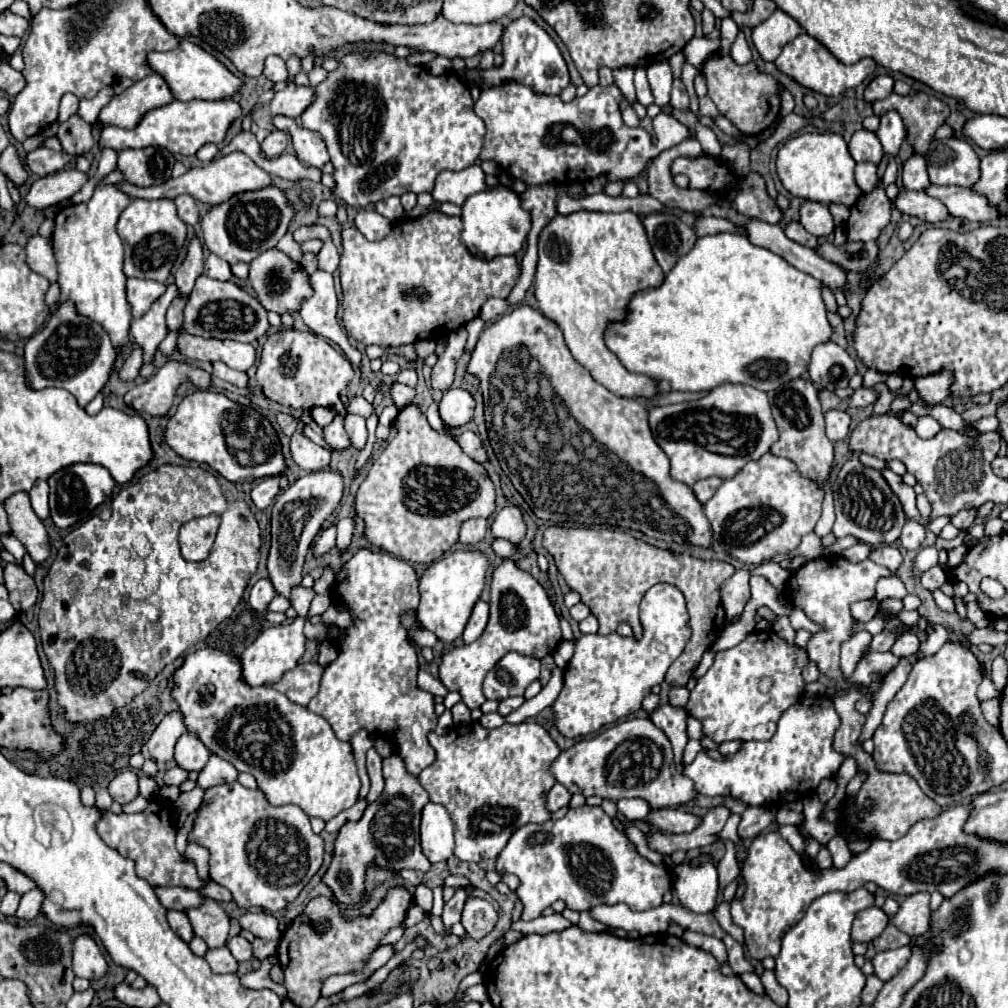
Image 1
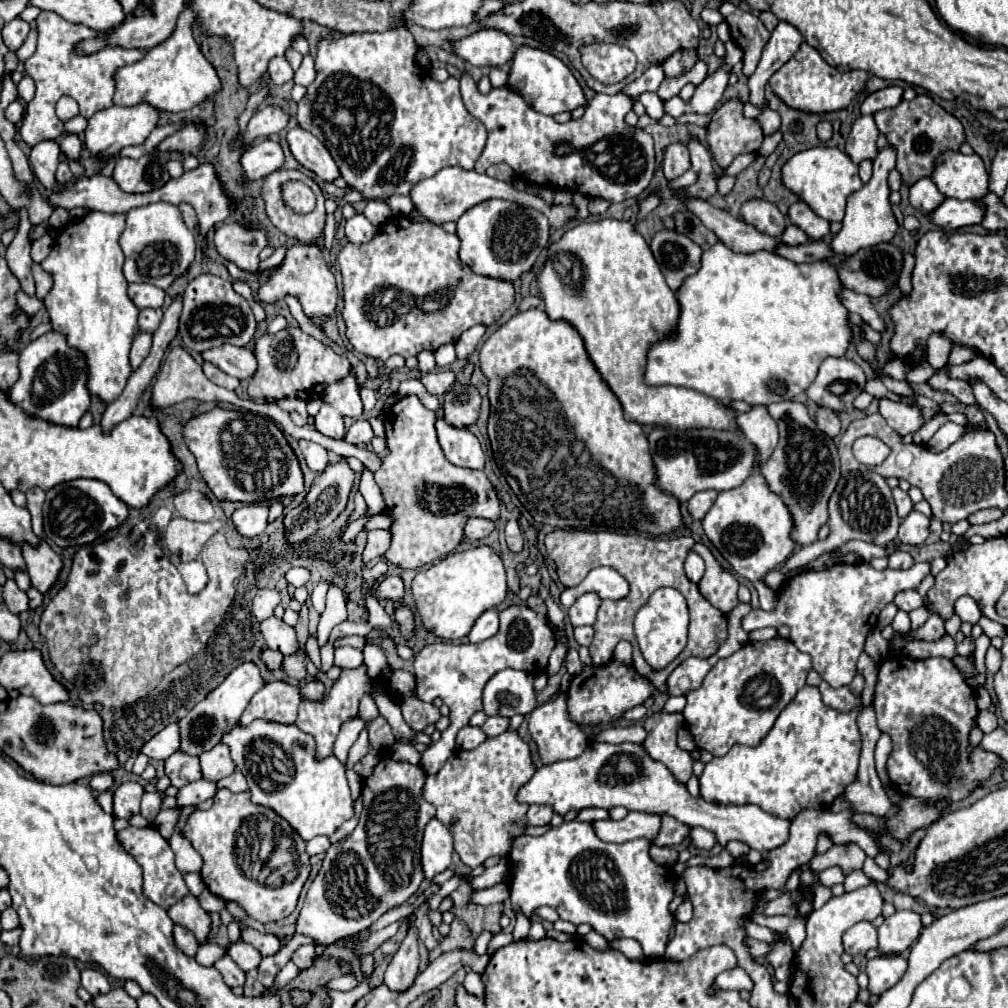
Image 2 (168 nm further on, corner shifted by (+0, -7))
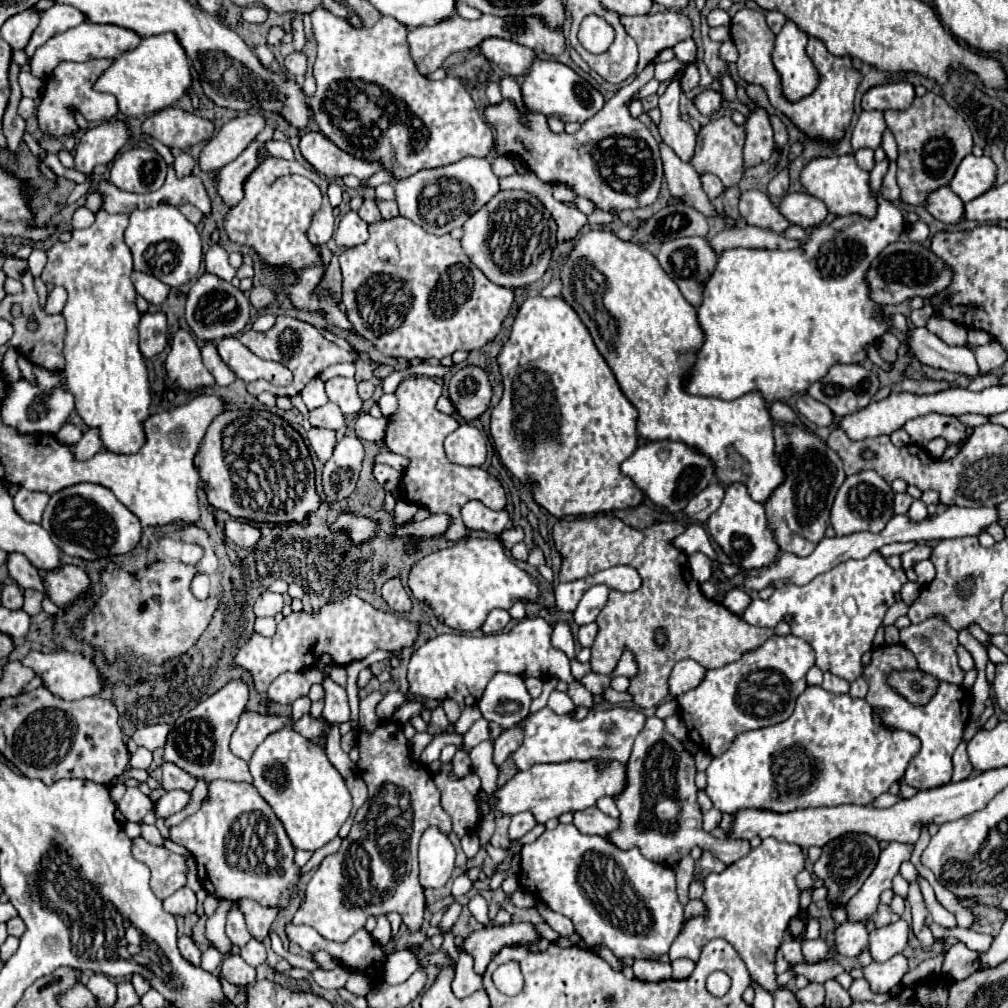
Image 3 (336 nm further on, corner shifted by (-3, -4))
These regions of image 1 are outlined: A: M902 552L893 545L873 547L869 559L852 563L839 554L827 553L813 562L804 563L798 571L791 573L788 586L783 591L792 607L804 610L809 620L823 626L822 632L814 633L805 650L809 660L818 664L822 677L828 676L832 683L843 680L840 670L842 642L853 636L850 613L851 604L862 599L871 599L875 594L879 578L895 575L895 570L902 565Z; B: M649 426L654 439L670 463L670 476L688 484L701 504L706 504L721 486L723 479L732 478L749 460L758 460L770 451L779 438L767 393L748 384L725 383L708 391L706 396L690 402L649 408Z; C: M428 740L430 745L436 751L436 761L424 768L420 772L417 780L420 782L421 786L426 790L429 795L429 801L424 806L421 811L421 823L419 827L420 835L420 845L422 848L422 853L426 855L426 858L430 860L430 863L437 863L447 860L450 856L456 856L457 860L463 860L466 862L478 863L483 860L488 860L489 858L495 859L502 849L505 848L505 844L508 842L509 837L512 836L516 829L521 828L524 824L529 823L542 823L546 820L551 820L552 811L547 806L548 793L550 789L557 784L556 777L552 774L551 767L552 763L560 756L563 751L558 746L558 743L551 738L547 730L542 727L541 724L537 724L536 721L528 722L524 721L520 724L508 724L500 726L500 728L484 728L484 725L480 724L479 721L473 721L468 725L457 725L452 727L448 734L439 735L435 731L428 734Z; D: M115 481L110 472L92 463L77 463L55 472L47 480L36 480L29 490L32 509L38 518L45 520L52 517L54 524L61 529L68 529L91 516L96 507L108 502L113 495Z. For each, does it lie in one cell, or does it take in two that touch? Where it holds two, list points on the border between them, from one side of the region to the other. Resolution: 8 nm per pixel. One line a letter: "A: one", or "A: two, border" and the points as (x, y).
A: two, border (868, 559), (881, 566), (894, 572)
B: two, border (722, 479), (717, 475), (709, 475), (696, 480), (690, 486)
C: two, border (429, 801), (439, 803), (447, 811), (453, 823), (453, 854)
D: two, border (47, 481), (48, 499), (49, 516)

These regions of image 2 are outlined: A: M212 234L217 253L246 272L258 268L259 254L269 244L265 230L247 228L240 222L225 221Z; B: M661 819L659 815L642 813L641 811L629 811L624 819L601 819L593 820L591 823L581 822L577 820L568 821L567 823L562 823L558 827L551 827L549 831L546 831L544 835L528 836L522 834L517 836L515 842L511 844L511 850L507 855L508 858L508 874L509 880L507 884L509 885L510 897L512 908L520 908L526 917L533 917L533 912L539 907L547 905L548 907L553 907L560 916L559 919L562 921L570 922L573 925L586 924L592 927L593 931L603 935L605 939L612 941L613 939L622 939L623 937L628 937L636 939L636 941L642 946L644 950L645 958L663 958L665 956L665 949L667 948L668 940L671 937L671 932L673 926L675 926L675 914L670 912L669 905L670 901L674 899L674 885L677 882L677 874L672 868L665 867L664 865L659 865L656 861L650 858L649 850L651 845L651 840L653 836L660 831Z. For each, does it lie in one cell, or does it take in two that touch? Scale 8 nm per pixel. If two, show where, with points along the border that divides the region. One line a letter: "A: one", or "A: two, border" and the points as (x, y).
A: one
B: two, border (591, 822), (592, 832), (605, 841), (623, 842), (641, 837), (650, 840)

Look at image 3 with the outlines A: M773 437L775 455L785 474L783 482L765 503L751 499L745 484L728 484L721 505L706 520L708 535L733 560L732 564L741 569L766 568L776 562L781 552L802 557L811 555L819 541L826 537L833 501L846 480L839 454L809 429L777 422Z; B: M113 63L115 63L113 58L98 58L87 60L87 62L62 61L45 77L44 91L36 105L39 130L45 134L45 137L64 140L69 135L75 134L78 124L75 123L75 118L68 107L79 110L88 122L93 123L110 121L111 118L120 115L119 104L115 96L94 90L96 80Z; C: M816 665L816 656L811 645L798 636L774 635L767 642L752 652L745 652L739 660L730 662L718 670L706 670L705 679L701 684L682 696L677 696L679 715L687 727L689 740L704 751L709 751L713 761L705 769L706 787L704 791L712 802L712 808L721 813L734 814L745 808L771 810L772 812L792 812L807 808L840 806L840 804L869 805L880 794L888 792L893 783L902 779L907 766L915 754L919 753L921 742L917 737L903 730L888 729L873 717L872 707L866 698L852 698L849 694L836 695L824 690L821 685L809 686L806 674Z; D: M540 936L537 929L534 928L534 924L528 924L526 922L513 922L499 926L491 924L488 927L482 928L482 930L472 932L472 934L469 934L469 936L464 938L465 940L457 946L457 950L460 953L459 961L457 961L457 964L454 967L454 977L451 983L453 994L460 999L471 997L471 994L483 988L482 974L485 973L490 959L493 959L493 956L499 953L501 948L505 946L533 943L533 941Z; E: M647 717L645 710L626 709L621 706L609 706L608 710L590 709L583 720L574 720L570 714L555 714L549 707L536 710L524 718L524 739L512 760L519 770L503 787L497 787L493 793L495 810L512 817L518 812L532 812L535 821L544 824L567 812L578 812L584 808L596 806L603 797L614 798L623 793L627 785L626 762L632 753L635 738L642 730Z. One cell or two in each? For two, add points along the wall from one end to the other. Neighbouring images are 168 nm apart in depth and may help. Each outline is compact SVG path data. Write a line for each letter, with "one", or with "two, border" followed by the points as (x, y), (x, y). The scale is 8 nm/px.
A: two, border (764, 503), (764, 509), (771, 531), (774, 534), (775, 543), (781, 551)
B: one
C: two, border (807, 685), (796, 698), (792, 712), (784, 720), (740, 732), (724, 751), (713, 757)
D: two, border (460, 953), (467, 953), (472, 958), (473, 968), (481, 976)
E: two, border (625, 764), (614, 758), (568, 759), (562, 762), (534, 763), (526, 770), (519, 771)

